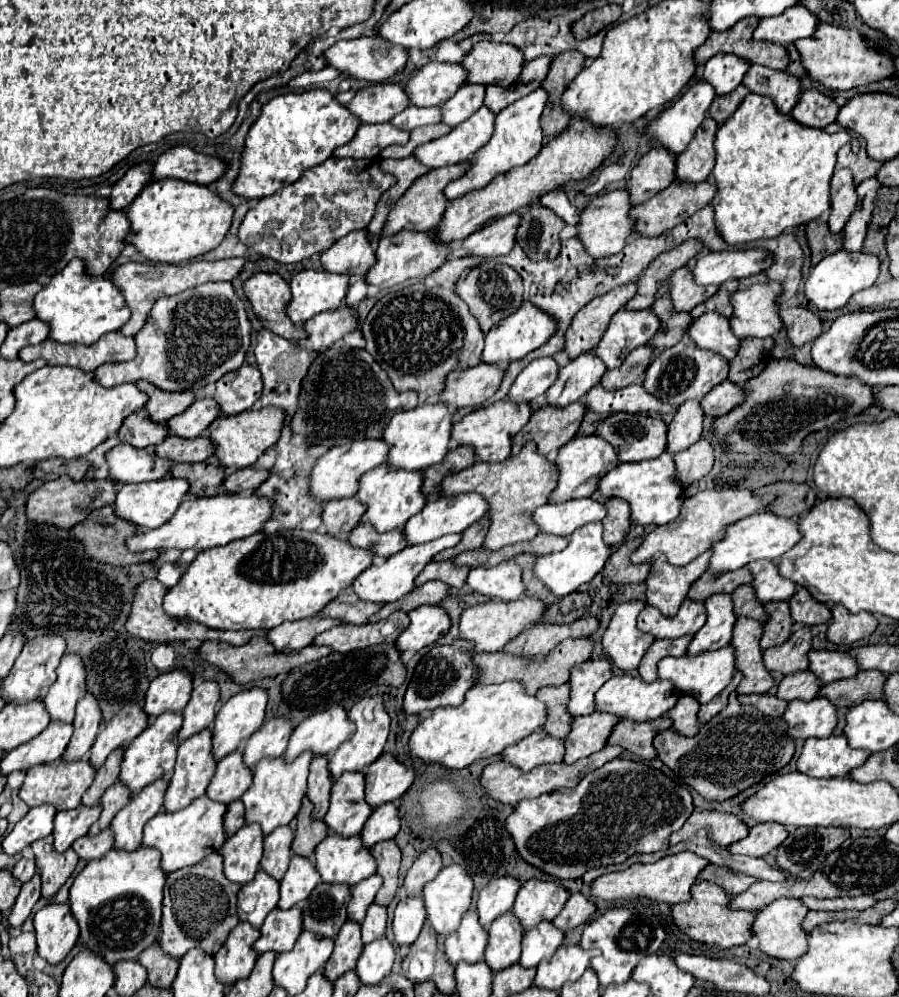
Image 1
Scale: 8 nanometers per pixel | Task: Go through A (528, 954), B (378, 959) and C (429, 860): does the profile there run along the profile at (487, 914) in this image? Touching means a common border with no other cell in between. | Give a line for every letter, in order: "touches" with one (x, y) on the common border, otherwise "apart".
A: apart
B: apart
C: apart

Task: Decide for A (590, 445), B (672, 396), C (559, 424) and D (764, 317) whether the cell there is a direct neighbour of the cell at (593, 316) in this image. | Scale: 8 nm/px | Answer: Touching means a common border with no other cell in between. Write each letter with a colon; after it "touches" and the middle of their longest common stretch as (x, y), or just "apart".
A: apart
B: apart
C: apart
D: apart

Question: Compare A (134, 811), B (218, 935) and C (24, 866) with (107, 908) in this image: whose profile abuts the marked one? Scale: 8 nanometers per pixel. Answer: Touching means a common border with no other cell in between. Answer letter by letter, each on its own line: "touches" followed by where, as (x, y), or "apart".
A: touches (126, 850)
B: touches (161, 908)
C: apart

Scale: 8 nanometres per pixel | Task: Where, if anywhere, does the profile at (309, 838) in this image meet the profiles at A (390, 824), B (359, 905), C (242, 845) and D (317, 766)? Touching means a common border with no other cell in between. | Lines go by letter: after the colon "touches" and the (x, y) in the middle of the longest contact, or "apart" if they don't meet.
A: apart
B: apart
C: apart
D: touches (312, 810)

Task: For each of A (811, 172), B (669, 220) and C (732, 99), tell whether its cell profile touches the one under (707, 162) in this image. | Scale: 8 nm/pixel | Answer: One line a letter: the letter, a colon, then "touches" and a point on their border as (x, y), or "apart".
A: touches (714, 152)
B: touches (692, 182)
C: touches (713, 120)

